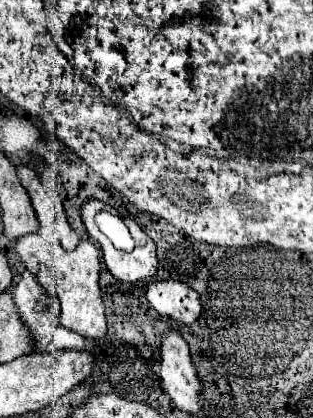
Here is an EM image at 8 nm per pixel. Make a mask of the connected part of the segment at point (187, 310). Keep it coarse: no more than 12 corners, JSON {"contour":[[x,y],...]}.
{"contour":[[179,280],[149,282],[145,298],[161,316],[193,324],[199,294]]}

